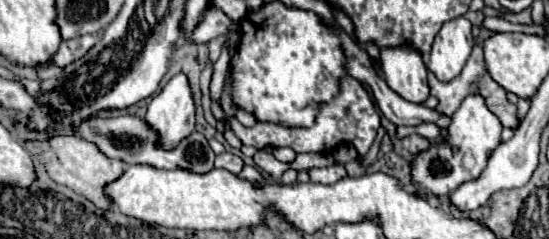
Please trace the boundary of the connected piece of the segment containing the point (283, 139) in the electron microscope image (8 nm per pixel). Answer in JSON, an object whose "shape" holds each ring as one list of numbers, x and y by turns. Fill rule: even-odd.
{"shape":[[346,75,340,85,342,85,340,95,332,103,320,107,316,125,312,129,288,129,288,127,270,125,270,123,256,123,254,127,244,127,238,121,234,125,234,119,230,119,232,131,238,135,238,139,244,145,252,145,256,149,264,149,270,145,270,147,292,147,296,153,314,151,314,153,326,155,326,153,332,153,332,149,336,149,336,145,340,143,354,143,358,153,366,155,372,141,376,139,376,131,380,127,380,113,358,79]]}

